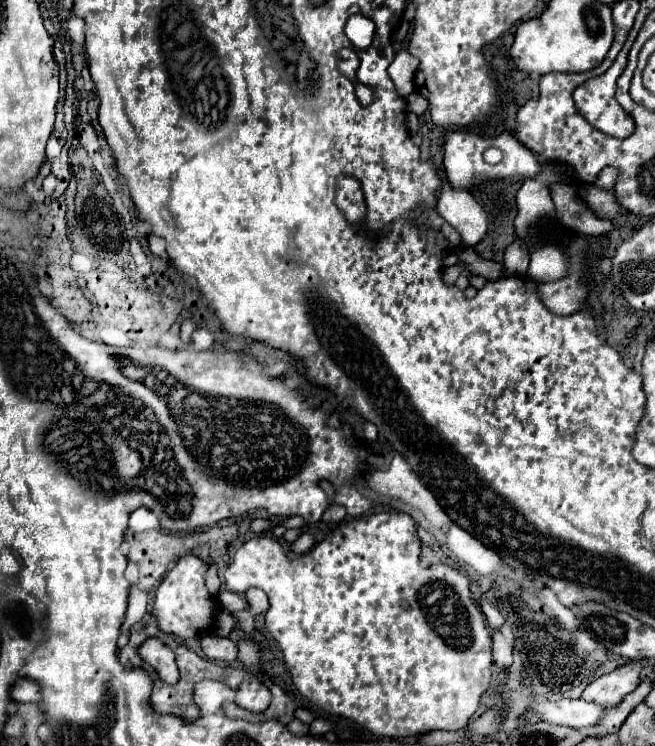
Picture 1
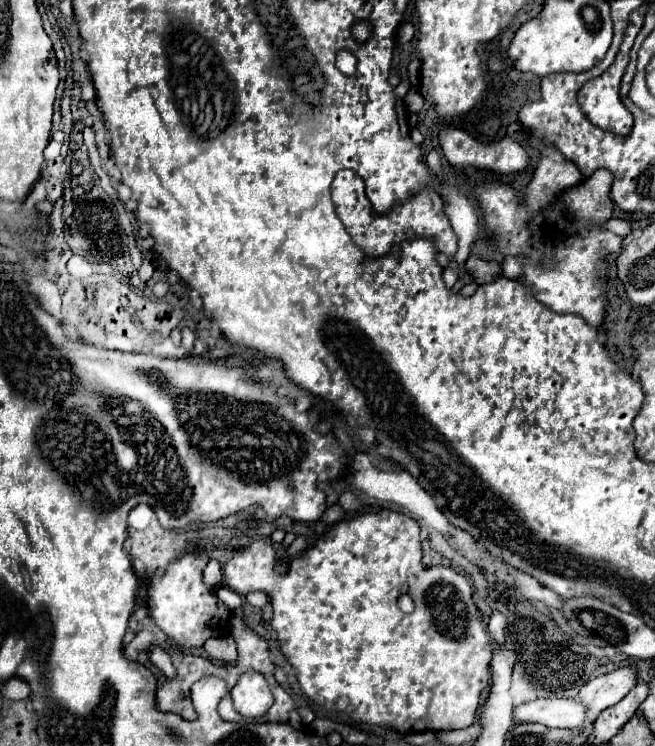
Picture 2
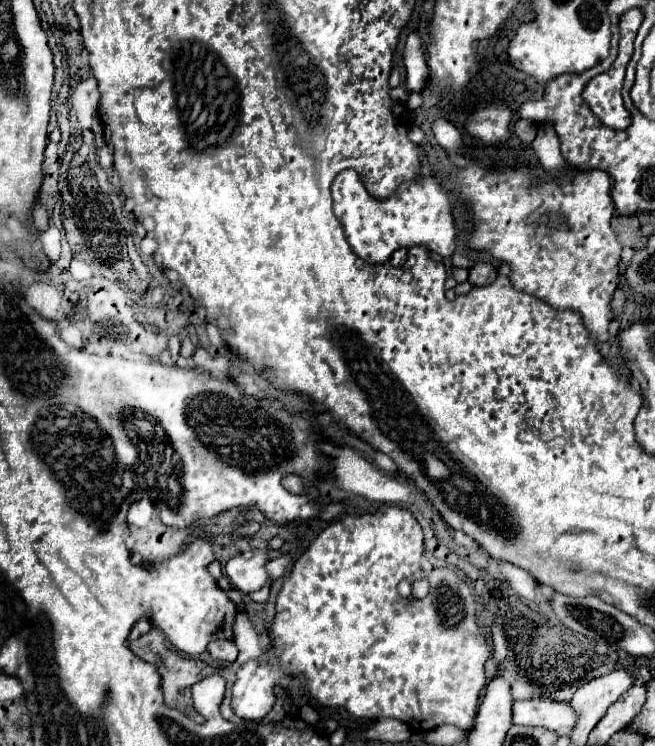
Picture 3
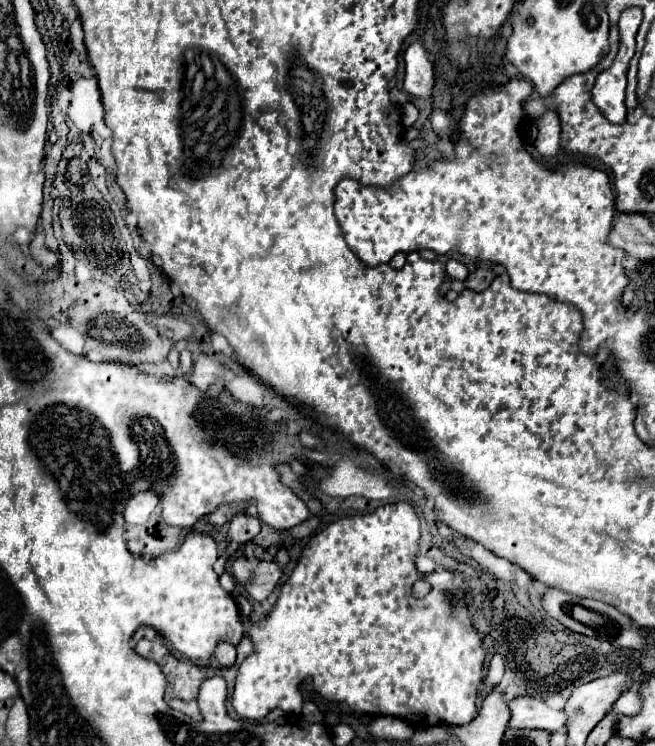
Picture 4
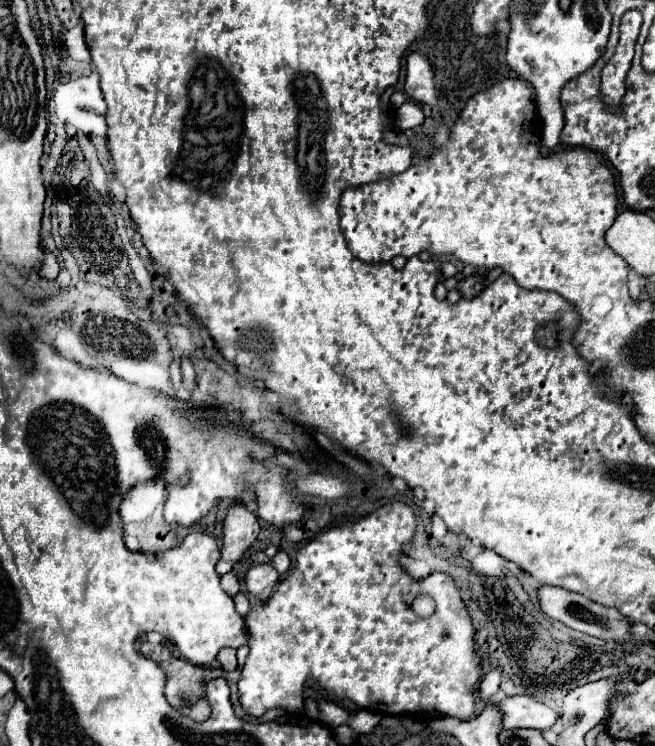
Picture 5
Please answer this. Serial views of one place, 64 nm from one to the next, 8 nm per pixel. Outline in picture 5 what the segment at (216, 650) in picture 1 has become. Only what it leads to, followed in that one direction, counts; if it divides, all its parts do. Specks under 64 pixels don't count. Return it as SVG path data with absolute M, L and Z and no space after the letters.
M224 648L224 650L220 650L218 662L222 664L222 668L224 668L226 672L236 670L236 666L238 666L238 662L236 662L236 650L232 650L232 648Z

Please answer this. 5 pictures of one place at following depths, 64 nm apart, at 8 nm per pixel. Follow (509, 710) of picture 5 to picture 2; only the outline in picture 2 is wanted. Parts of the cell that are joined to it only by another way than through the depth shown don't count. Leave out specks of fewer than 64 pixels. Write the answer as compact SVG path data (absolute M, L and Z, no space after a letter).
M540 698L514 708L514 722L538 722L548 728L580 728L584 724L584 706L576 700Z

